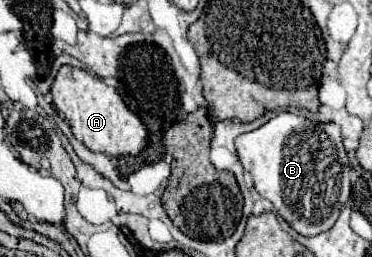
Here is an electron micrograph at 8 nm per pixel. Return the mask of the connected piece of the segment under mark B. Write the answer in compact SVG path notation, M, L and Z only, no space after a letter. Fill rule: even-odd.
M283 112L255 132L235 140L237 156L251 172L257 192L267 198L279 216L301 236L315 236L329 230L351 196L349 156L343 148L337 124L315 124L305 116Z

